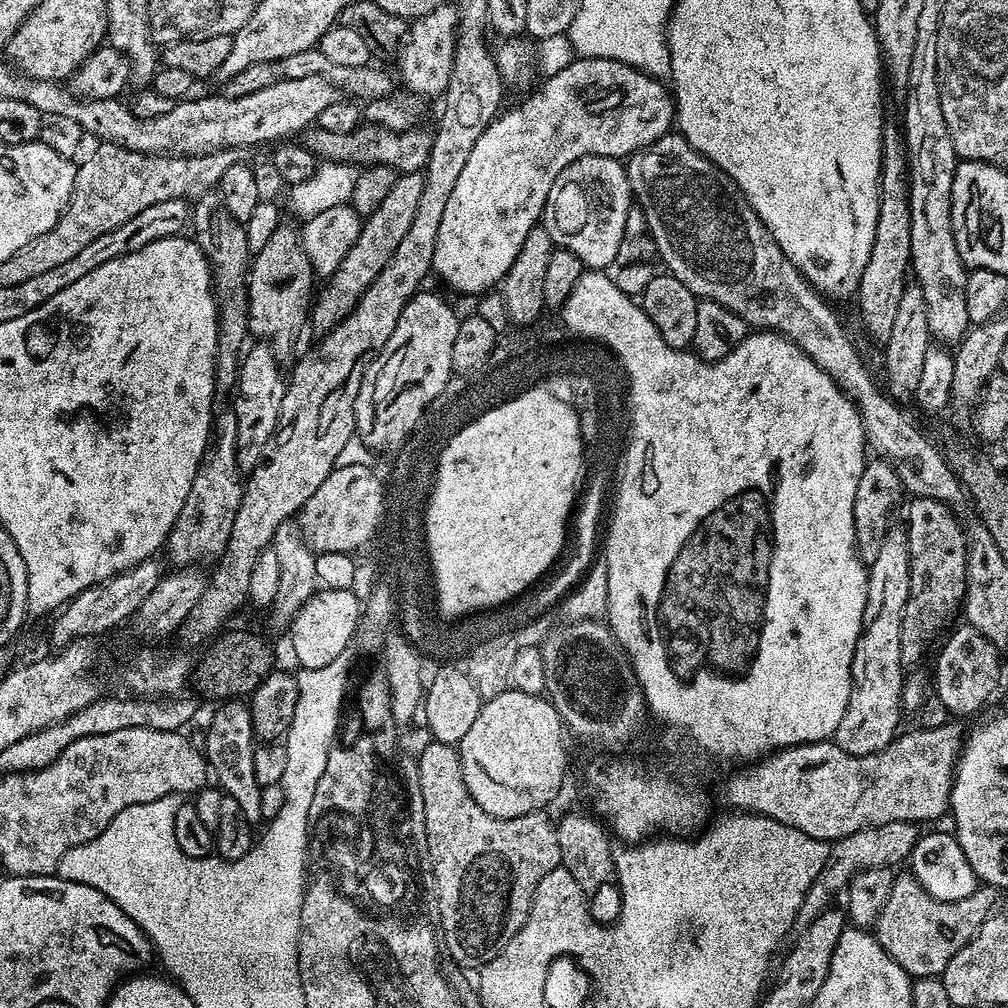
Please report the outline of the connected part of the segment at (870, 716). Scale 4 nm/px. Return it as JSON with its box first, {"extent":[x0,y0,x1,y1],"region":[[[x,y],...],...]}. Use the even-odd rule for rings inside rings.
{"extent":[834,526,909,756],"region":[[[893,526],[882,542],[882,550],[878,550],[878,558],[874,558],[868,568],[864,621],[852,659],[850,702],[834,733],[834,743],[851,756],[881,752],[898,735],[896,723],[902,713],[900,694],[906,679],[906,669],[902,662],[902,614],[906,610],[909,594],[908,534],[903,527]]]}

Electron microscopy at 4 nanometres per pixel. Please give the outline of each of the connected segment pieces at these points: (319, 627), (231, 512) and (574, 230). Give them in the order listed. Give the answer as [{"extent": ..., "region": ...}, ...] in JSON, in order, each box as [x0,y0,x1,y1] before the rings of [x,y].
[{"extent":[288,589,362,669],"region":[[[323,589],[311,596],[288,627],[290,646],[303,669],[321,669],[339,659],[346,646],[351,645],[362,614],[360,598],[353,589]]]},{"extent":[166,411,246,566],"region":[[[235,411],[219,413],[218,423],[214,428],[215,436],[205,455],[204,463],[196,471],[196,477],[192,483],[190,494],[186,502],[182,502],[182,510],[178,510],[178,518],[170,530],[166,541],[166,553],[176,566],[196,566],[199,560],[211,561],[218,558],[226,550],[226,542],[230,542],[230,530],[234,530],[234,518],[238,518],[238,506],[242,506],[242,494],[246,483],[238,466],[238,454],[236,453],[236,435],[238,434],[238,422]]]},{"extent":[542,156,634,270],"region":[[[583,156],[578,162],[566,166],[549,192],[542,217],[542,227],[550,234],[553,245],[568,248],[584,263],[588,270],[608,270],[617,263],[616,255],[625,240],[627,211],[634,203],[634,197],[628,185],[625,165],[611,156]]]}]

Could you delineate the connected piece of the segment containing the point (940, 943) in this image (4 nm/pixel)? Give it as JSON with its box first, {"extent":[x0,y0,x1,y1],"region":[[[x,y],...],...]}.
{"extent":[874,874,997,978],"region":[[[911,874],[897,875],[892,882],[890,898],[882,906],[880,917],[874,925],[878,943],[913,978],[939,977],[946,970],[950,958],[969,944],[974,934],[997,907],[997,889],[977,886],[974,894],[961,900],[935,900]]]}

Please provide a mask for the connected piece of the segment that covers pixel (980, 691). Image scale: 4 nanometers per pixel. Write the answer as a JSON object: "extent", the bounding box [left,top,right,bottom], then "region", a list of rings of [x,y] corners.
{"extent":[934,626,1000,717],"region":[[[967,626],[955,628],[947,633],[948,641],[936,656],[934,696],[953,717],[972,716],[995,694],[1000,684],[1000,656],[996,653],[999,652],[997,645],[978,634],[978,630]]]}

